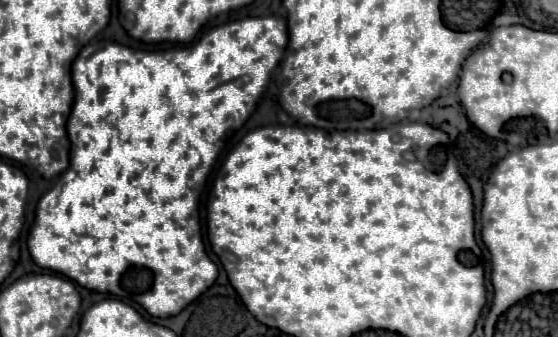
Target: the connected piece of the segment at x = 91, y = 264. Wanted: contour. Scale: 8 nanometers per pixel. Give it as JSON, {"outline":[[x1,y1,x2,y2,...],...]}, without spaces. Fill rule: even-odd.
{"outline":[[265,16,265,18,243,18,235,20,223,26,217,26,205,34,201,34,195,42,187,46,177,46,169,50,151,50,151,48,129,48,123,44,117,44,115,40,105,40,97,46,89,46,89,50,81,50,73,64,73,84,75,84,75,104,73,112,67,122,67,134,71,140,71,164,61,174,57,184,39,200,37,206,37,220,29,234,27,246,33,256,33,260,41,268,49,268,53,272,59,272,71,280,75,280,81,286,87,286,89,290,97,292,109,292,115,298,127,302,127,304,141,304,151,316,167,318,179,314,185,306,189,306,199,294,203,294,215,280,217,280,217,266,207,256,203,238,201,238,201,224,199,224,199,212,197,212,197,200,201,194,201,188,205,184,205,178,215,164,221,148,225,146,226,139,234,131,238,131,249,114,253,112,259,96,263,94,263,88,269,82,269,76,273,68,279,64,281,54,287,46,287,24,285,20,277,16]]}

